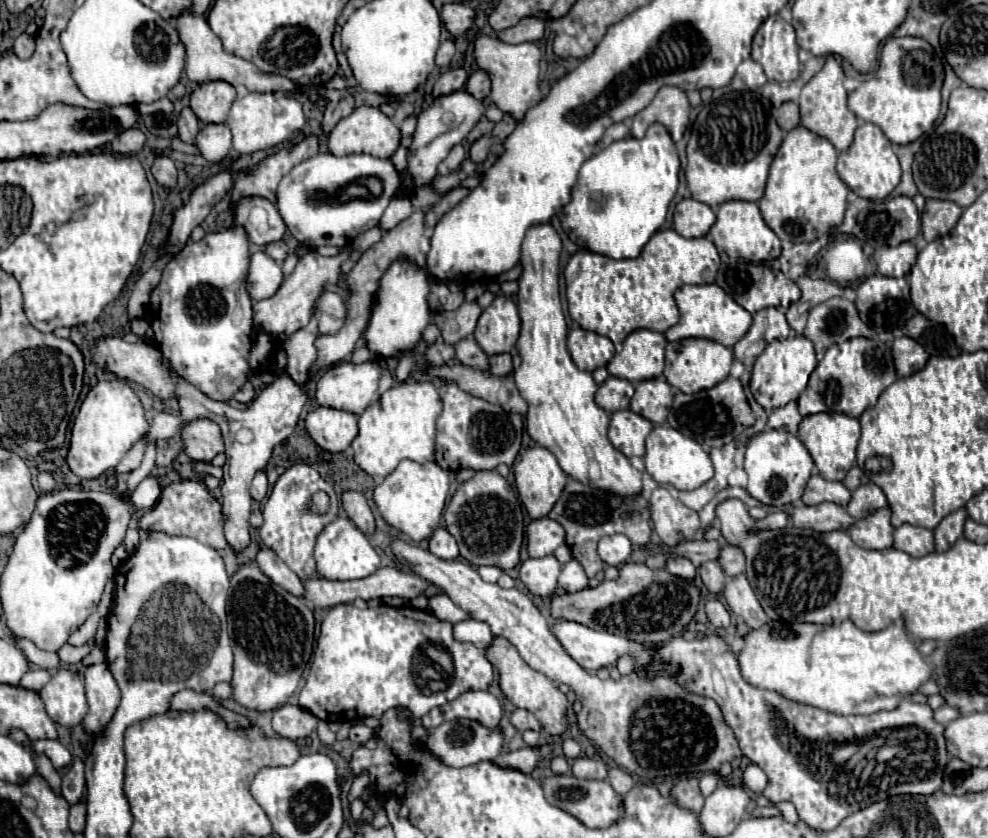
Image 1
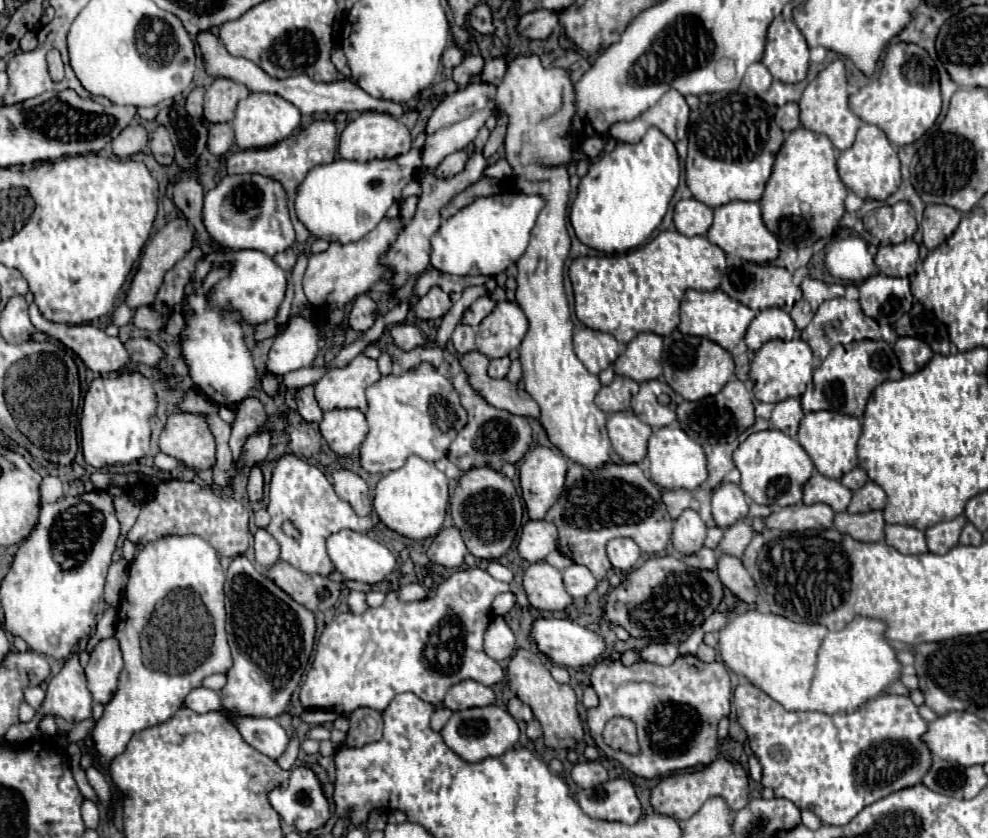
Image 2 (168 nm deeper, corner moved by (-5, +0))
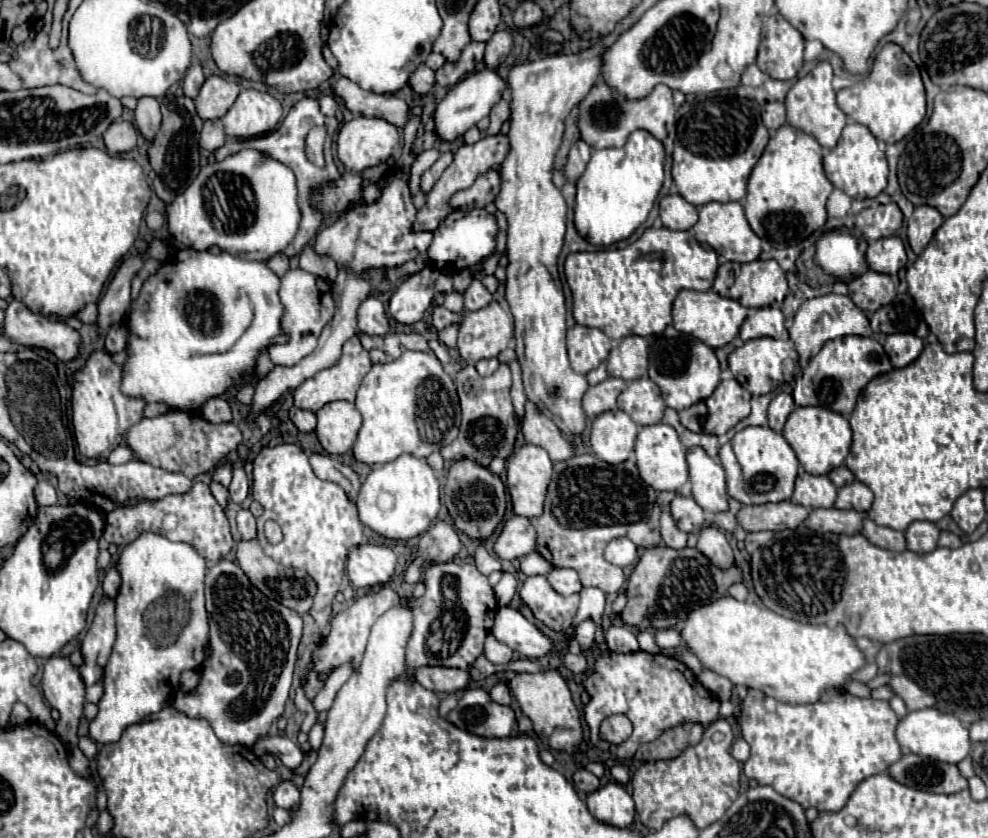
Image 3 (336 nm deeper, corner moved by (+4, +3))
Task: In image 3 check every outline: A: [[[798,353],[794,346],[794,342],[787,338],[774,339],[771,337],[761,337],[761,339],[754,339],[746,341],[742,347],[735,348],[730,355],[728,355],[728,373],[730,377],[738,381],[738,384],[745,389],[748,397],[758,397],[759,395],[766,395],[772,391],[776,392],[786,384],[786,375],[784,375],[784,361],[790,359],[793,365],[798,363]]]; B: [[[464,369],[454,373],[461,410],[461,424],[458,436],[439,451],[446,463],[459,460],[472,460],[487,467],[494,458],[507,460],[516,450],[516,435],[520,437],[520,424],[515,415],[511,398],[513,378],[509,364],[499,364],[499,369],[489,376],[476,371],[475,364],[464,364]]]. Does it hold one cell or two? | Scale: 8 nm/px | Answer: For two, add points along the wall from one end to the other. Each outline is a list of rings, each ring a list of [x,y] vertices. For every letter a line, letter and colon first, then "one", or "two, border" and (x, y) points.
A: one
B: one

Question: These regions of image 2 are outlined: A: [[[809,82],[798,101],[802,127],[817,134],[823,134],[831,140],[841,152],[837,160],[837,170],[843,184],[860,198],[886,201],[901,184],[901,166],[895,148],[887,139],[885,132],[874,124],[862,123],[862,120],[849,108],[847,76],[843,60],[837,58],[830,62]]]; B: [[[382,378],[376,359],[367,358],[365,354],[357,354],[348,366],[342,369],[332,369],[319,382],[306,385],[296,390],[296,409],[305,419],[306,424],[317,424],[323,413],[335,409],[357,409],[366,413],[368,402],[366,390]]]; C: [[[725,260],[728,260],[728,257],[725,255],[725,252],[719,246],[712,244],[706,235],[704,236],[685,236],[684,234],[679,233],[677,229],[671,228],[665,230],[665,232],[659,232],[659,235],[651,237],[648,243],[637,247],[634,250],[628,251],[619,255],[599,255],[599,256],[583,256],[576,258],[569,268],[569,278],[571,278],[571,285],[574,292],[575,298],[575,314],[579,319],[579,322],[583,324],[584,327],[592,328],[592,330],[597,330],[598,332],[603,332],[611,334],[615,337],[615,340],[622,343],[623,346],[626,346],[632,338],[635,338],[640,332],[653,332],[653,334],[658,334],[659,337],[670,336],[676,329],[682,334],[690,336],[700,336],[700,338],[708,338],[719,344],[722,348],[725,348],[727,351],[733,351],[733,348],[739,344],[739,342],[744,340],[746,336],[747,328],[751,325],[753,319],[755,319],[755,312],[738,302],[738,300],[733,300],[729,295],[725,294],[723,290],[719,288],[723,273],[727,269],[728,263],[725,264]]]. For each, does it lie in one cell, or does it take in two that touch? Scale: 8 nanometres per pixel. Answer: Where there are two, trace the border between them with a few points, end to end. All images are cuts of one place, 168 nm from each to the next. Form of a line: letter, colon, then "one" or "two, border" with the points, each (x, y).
A: two, border (862, 123), (852, 143), (845, 150)
B: two, border (314, 385), (314, 397), (318, 407), (323, 412)
C: two, border (718, 288), (711, 290), (688, 288), (680, 300), (678, 328)

